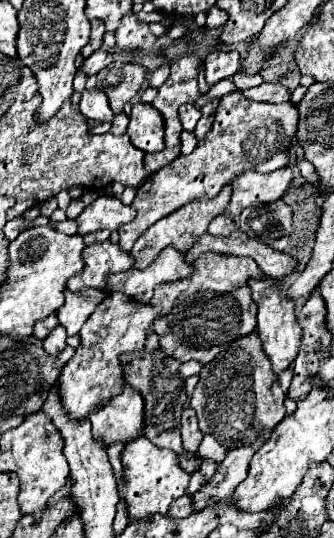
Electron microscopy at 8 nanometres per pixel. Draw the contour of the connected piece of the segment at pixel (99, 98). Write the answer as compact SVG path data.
M93 89L93 91L83 91L81 103L79 103L81 113L87 119L95 119L95 121L113 121L113 111L107 103L107 95L103 95L103 91Z

